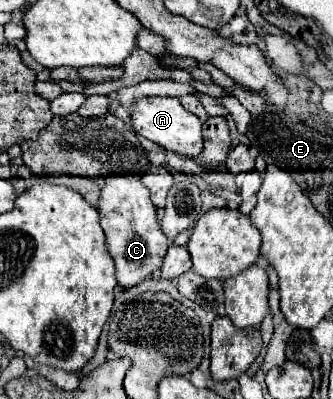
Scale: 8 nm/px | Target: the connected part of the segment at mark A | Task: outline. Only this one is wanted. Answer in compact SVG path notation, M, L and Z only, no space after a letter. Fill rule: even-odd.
M154 96L154 98L134 100L132 112L130 112L130 124L140 136L164 146L166 150L170 150L174 154L194 158L202 150L202 124L196 118L196 114L182 108L178 98Z

